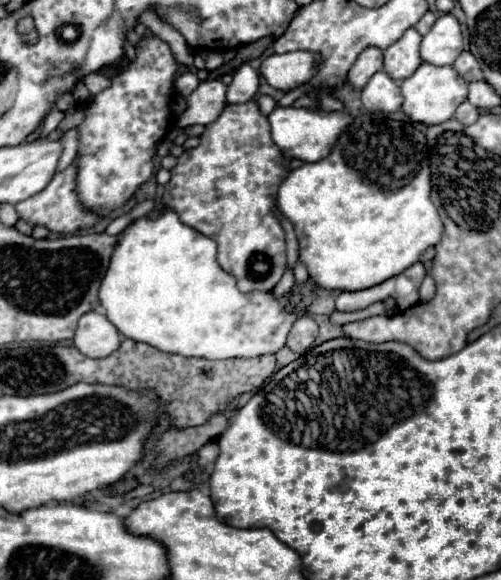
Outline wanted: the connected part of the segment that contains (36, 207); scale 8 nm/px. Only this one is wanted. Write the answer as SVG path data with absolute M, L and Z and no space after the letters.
M70 166L64 172L58 172L42 192L16 204L20 218L28 220L32 226L42 224L42 226L48 226L52 232L62 232L62 234L72 234L76 230L94 226L100 216L96 216L96 214L92 214L80 206L76 192L74 192L74 178L76 178L76 166Z

